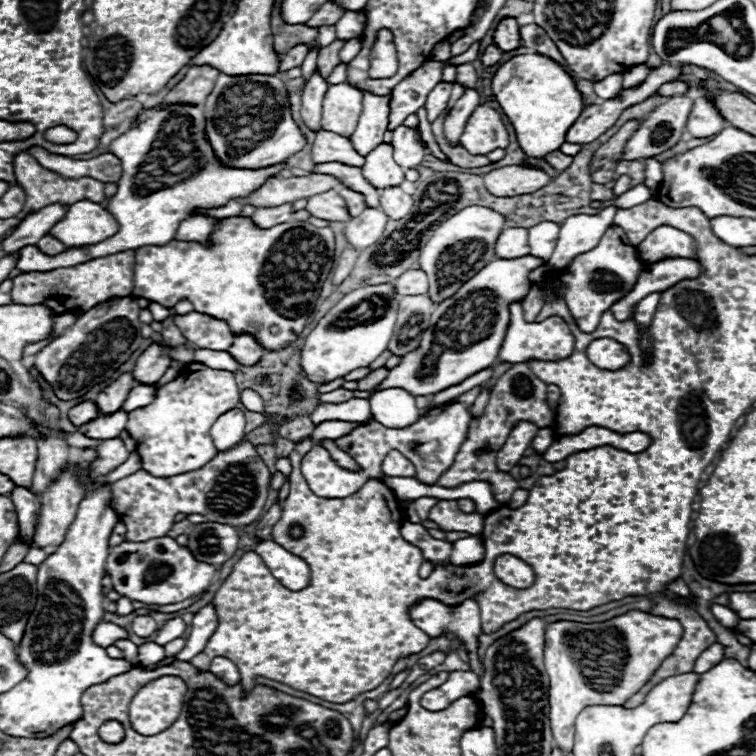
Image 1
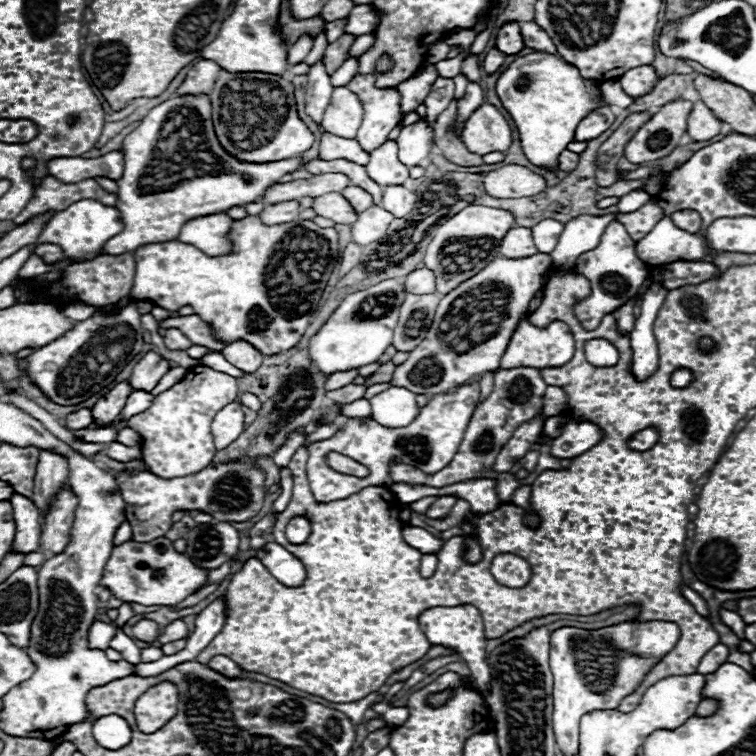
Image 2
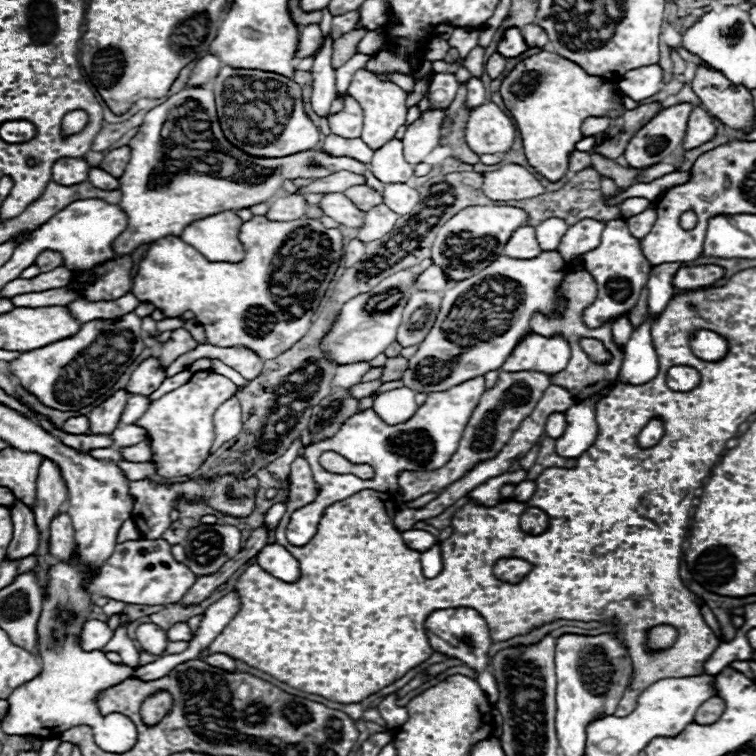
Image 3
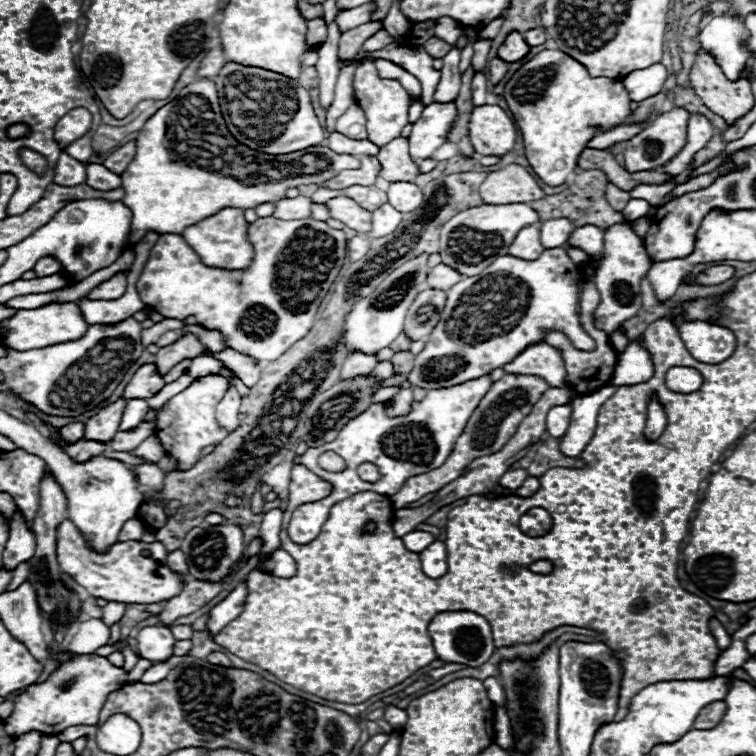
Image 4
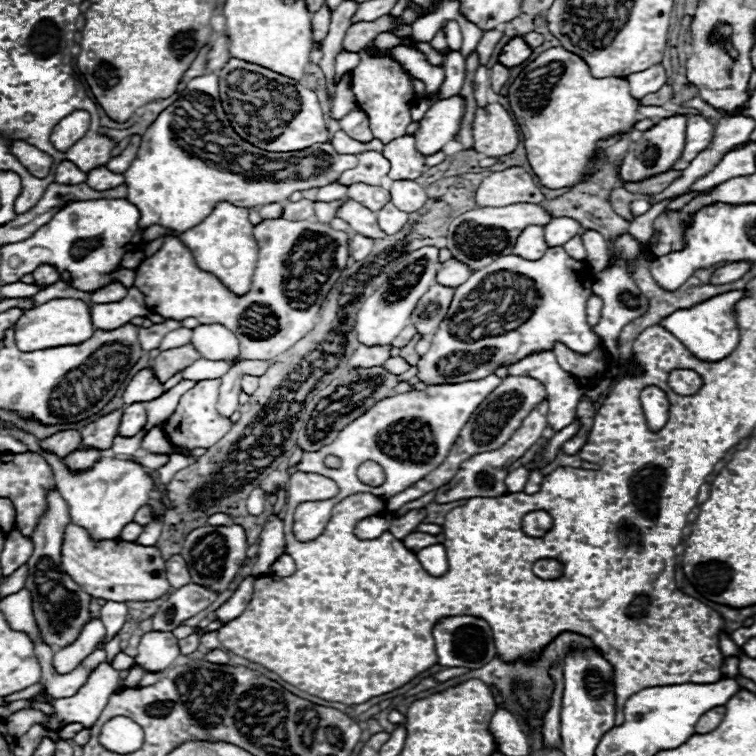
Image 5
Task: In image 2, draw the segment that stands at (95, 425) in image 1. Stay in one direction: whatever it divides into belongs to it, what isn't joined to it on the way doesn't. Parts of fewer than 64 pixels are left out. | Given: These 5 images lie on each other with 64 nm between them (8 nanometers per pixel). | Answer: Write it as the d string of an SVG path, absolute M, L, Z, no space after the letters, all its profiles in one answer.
M90 426L84 430L76 430L74 436L82 442L92 442L92 444L110 444L116 440L116 426L106 426L106 428L98 428L98 426Z

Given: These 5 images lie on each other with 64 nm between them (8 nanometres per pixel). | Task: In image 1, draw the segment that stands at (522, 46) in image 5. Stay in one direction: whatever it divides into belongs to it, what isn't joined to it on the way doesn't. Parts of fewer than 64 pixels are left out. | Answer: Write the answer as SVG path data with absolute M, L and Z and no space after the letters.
M504 18L504 20L496 26L494 44L496 44L498 48L502 48L504 52L510 52L510 50L520 48L520 32L518 32L518 22L516 22L514 18L510 18L510 20Z

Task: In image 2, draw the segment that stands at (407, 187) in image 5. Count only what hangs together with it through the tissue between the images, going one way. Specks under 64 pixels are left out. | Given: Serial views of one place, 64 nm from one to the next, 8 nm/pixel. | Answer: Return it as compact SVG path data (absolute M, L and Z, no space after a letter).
M386 186L384 188L384 196L382 196L382 208L386 208L388 212L392 212L396 218L406 216L408 212L412 212L414 204L418 202L416 194L406 190L404 186Z

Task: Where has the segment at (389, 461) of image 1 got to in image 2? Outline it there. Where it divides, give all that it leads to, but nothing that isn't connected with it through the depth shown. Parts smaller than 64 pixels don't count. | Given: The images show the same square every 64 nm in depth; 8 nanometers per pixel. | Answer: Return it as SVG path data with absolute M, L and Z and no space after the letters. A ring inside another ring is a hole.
M534 368L498 370L496 376L494 376L494 390L490 392L490 396L484 402L480 402L476 406L454 460L436 474L426 474L426 472L422 472L418 468L412 468L408 464L392 464L390 466L392 480L394 482L404 482L404 484L430 484L430 486L442 488L446 484L464 482L464 480L470 480L470 478L476 478L476 476L502 478L502 474L490 472L490 466L494 464L502 446L510 440L512 432L522 422L532 420L540 412L544 390L546 390L546 382L544 382L542 374ZM498 480L498 486L496 486L496 492L500 496L502 502L510 502L514 490L520 486L518 480Z

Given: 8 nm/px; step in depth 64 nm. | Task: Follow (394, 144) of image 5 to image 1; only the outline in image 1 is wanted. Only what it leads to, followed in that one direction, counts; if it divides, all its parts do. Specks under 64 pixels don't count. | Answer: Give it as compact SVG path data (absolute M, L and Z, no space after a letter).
M380 144L366 156L362 174L366 176L366 180L372 186L376 186L376 188L400 186L406 180L404 170L394 162L392 152L394 152L392 144Z

